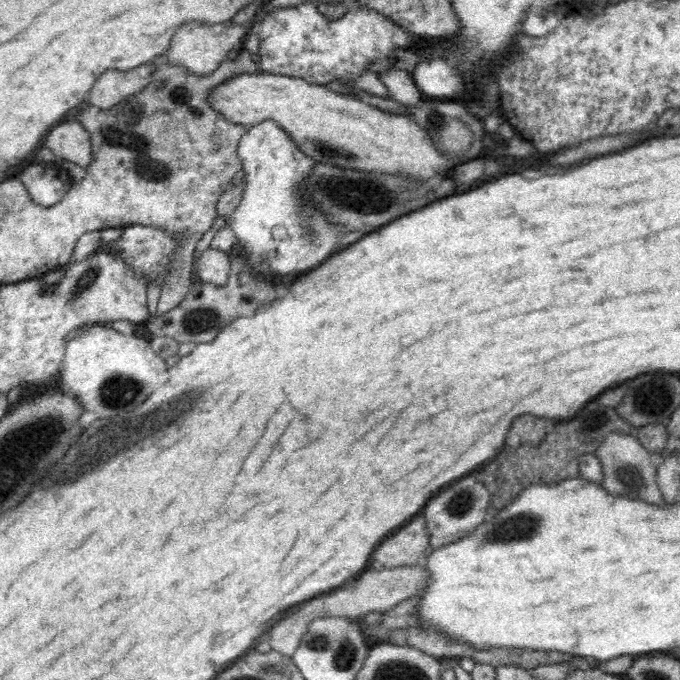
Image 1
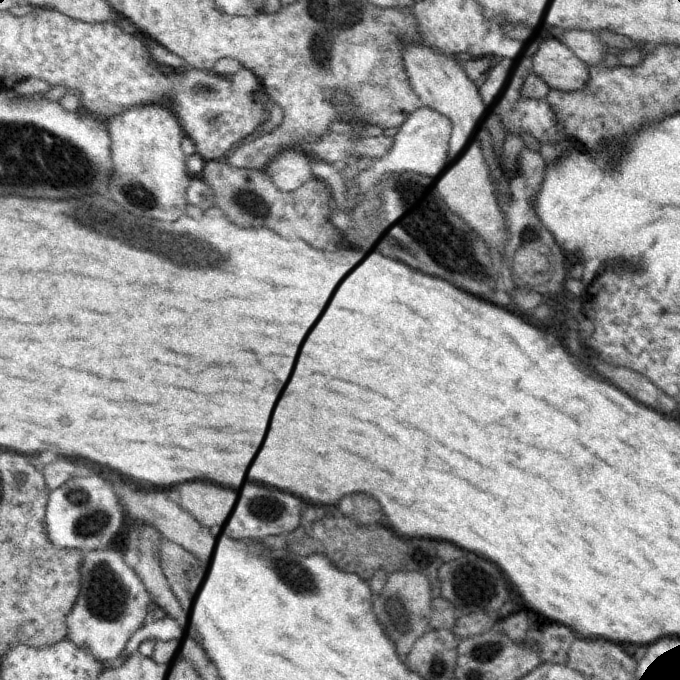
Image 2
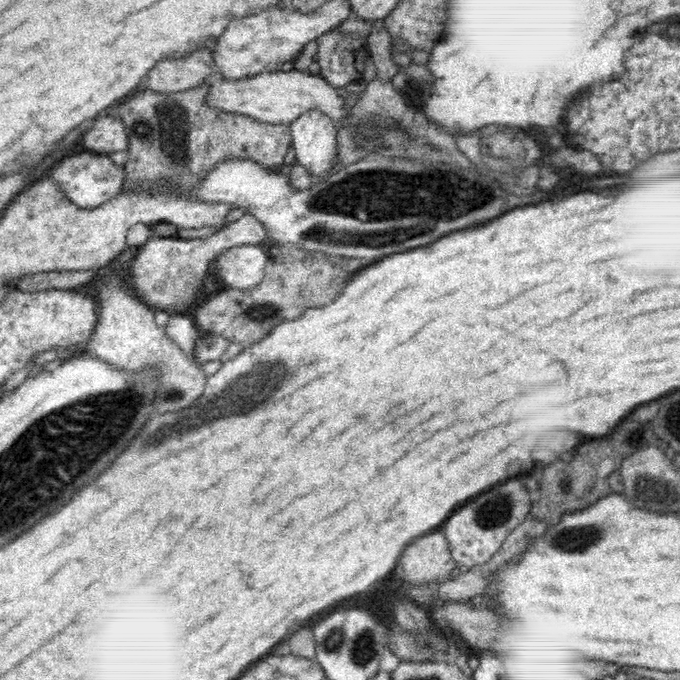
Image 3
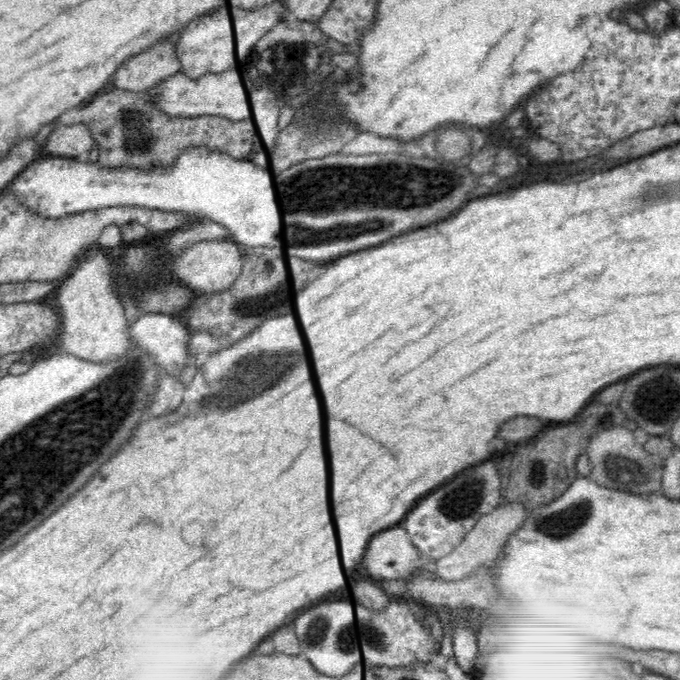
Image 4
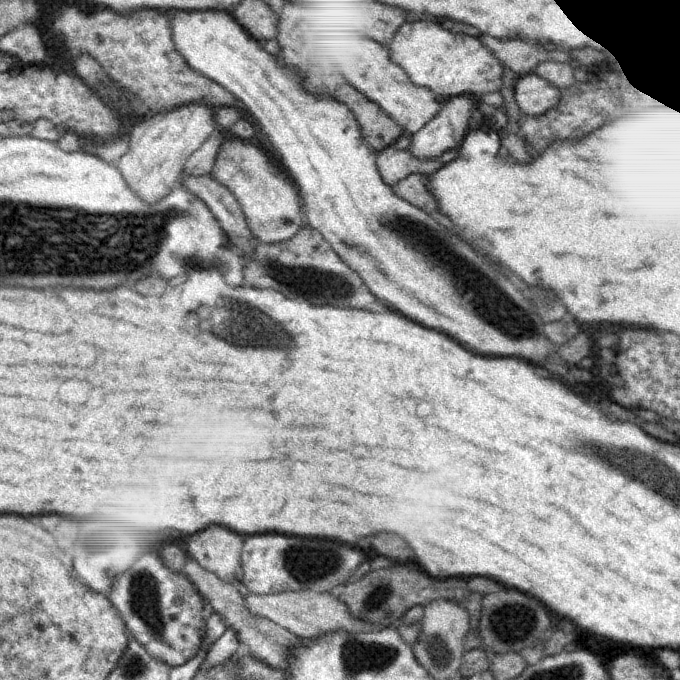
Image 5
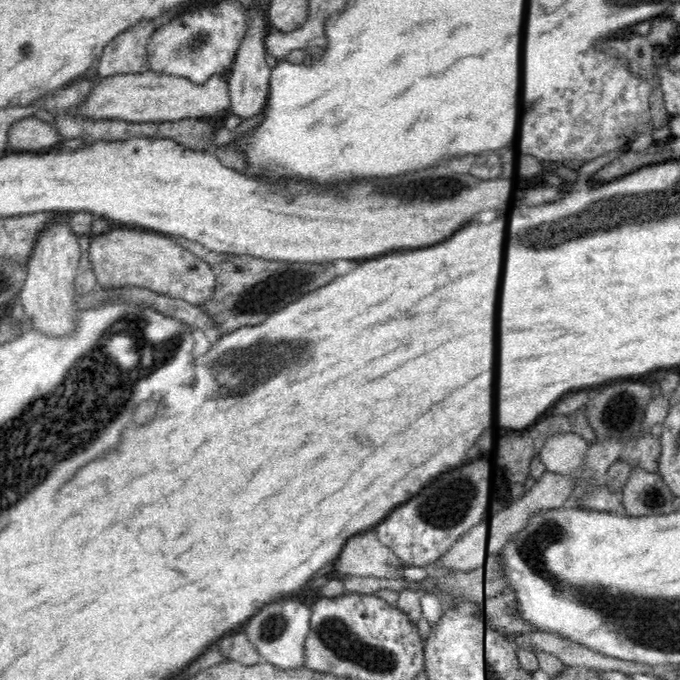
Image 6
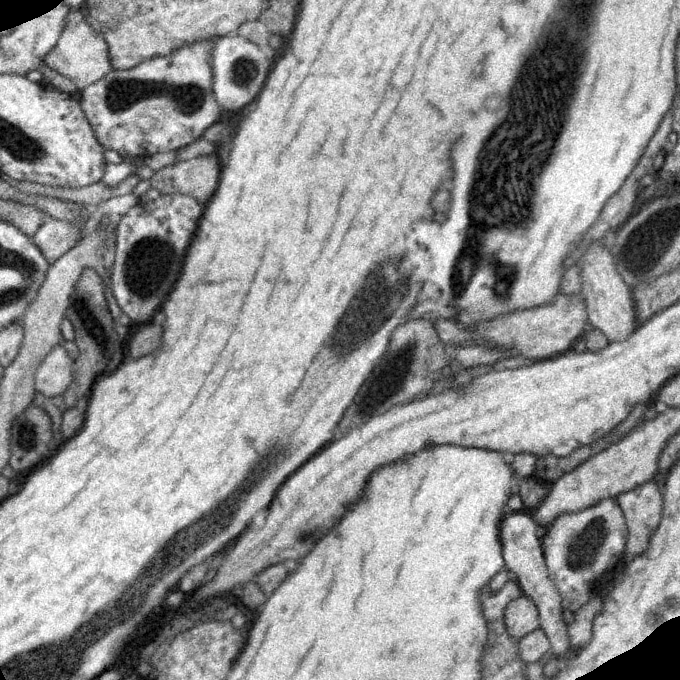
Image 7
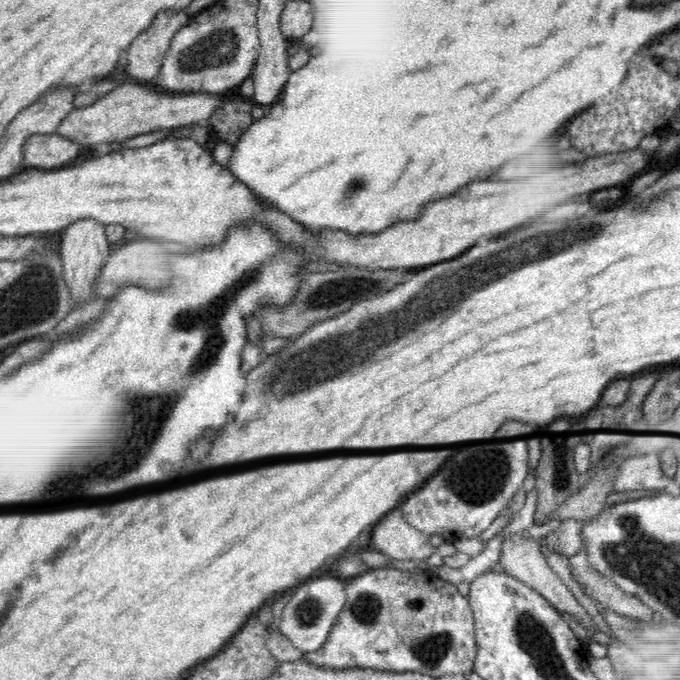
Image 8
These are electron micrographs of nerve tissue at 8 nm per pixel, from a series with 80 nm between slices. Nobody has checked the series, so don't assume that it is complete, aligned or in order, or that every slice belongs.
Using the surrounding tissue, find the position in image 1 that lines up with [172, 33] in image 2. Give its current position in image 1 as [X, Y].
[33, 261]

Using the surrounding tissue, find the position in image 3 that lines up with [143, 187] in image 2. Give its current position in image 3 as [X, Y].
[159, 382]

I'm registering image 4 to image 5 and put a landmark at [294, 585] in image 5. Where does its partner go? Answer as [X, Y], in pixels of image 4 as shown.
[471, 525]

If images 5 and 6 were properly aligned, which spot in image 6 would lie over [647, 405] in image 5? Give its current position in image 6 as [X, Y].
[569, 162]

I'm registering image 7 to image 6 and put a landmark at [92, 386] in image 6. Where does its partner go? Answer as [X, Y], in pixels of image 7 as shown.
[513, 199]

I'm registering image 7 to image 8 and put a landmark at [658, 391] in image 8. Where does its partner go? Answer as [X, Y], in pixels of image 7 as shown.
[37, 442]

